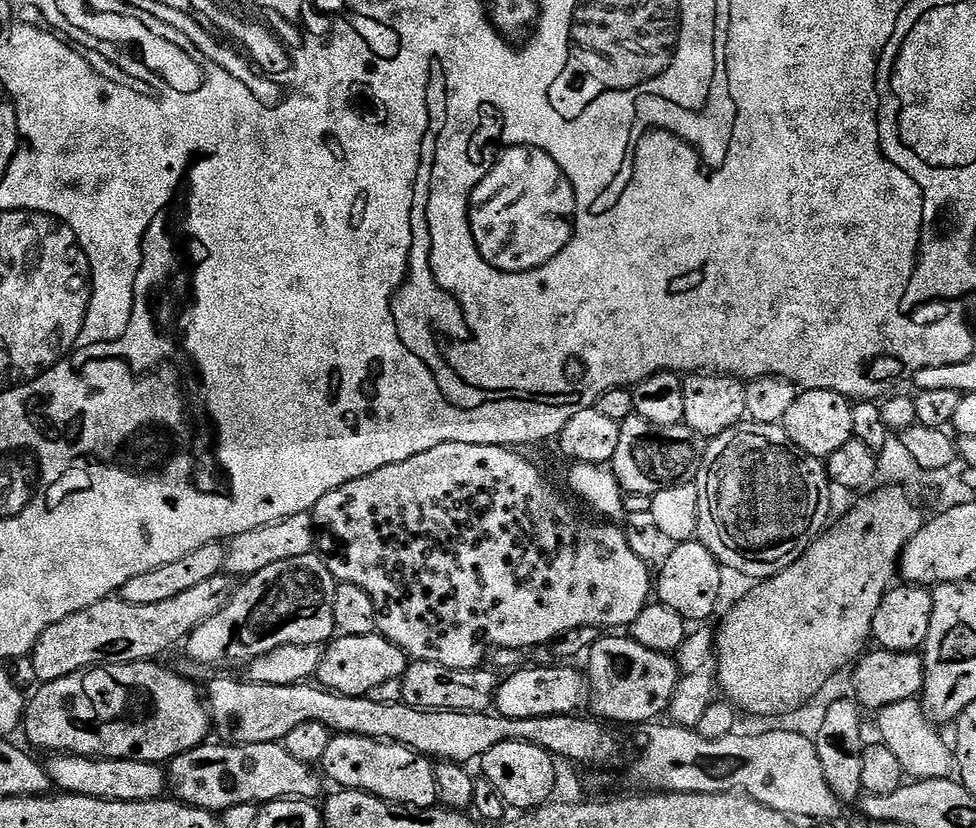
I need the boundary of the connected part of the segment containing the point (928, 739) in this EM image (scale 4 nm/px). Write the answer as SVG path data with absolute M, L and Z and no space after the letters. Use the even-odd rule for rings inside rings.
M919 699L898 702L894 706L879 709L879 739L898 758L898 766L902 766L905 777L913 781L951 780L954 776L954 752L944 745L944 740L935 732L935 725L929 720Z

